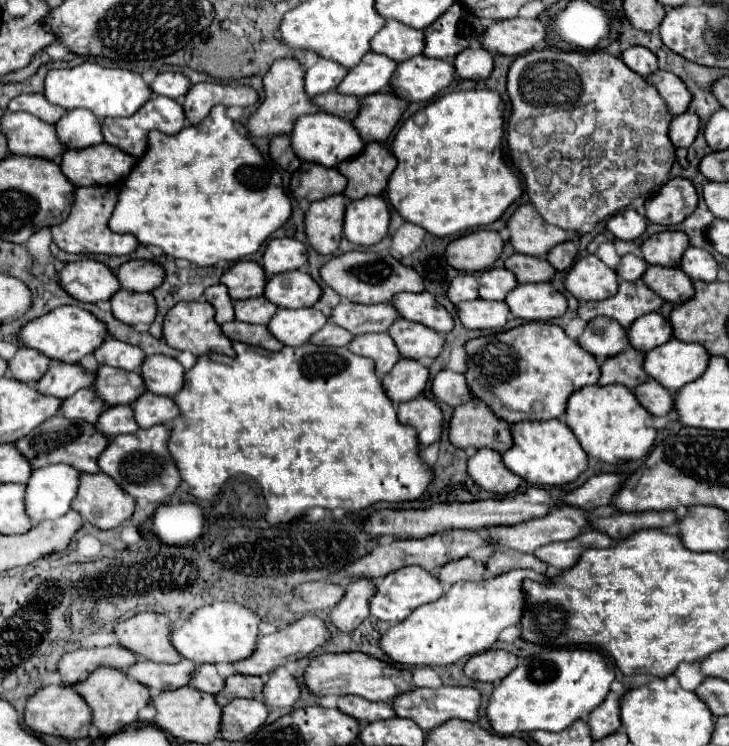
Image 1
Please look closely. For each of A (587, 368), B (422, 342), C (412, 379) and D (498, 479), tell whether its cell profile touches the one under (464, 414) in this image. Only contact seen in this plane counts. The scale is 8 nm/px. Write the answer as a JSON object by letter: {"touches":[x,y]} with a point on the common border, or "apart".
{"A":{"touches":[492,410]},"B":"apart","C":"apart","D":{"touches":[491,449]}}

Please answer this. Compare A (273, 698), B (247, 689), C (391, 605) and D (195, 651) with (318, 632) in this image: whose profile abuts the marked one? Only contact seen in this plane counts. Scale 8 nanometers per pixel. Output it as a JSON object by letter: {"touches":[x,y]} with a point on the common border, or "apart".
{"A":{"touches":[273,669]},"B":{"touches":[249,675]},"C":"apart","D":{"touches":[251,652]}}

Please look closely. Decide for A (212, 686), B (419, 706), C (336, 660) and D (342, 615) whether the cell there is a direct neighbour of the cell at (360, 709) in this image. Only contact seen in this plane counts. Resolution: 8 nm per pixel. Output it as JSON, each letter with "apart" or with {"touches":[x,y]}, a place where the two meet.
{"A":"apart","B":{"touches":[392,708]},"C":{"touches":[364,698]},"D":"apart"}

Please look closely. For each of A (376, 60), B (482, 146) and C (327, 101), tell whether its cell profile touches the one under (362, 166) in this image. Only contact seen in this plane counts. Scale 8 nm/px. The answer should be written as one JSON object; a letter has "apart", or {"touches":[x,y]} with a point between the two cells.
{"A":"apart","B":{"touches":[393,170]},"C":"apart"}

